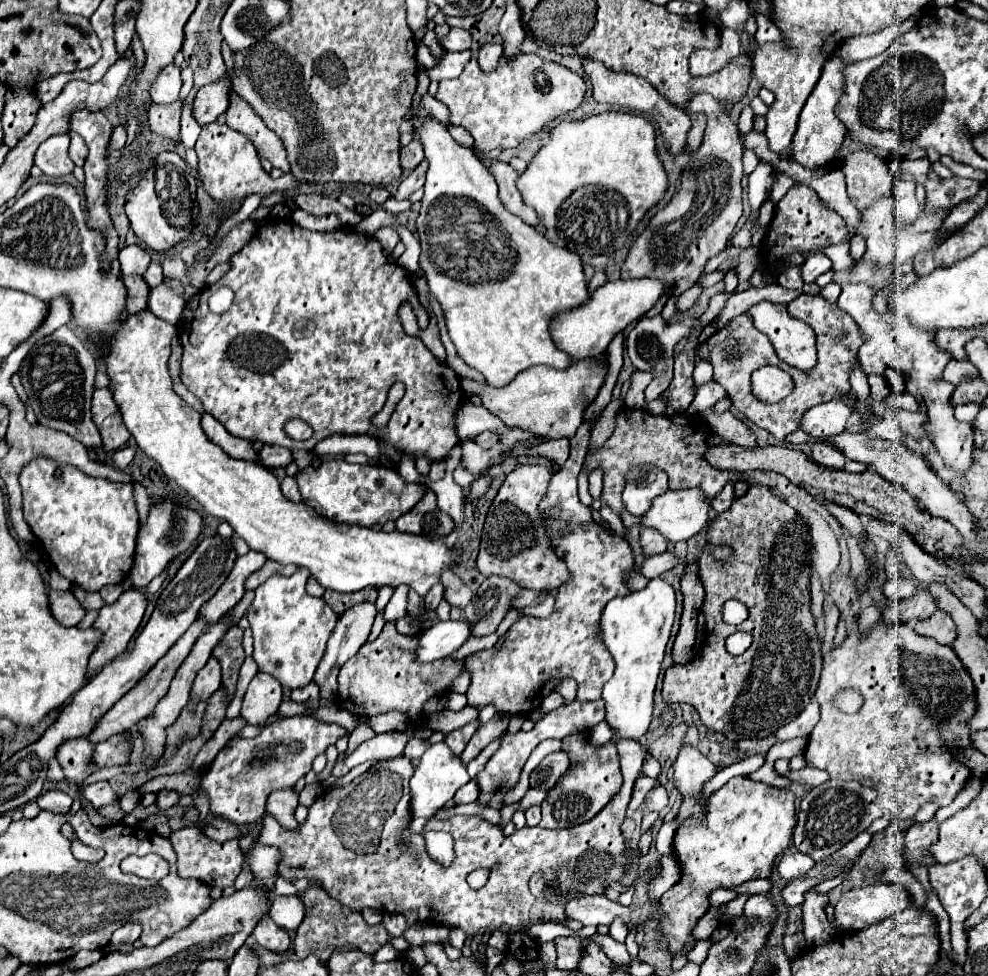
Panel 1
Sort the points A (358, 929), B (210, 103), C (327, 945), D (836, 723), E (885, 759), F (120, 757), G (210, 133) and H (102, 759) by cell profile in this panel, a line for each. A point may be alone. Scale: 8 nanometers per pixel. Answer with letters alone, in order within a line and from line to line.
A C
B
D E
F H
G

